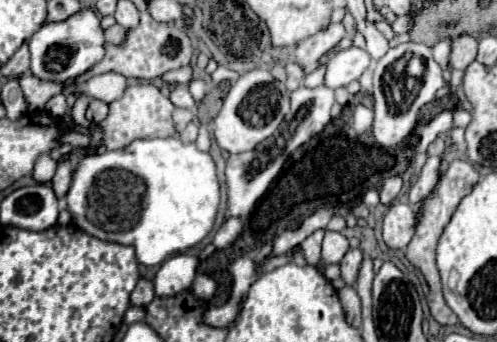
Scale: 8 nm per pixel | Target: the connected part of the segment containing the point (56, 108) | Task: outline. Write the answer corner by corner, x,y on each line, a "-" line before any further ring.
63,94
53,96
53,98
47,102
45,110
47,110
47,114
51,114
51,116
55,116
55,118
65,116
65,114
67,114
67,100
65,100
65,96
63,96

